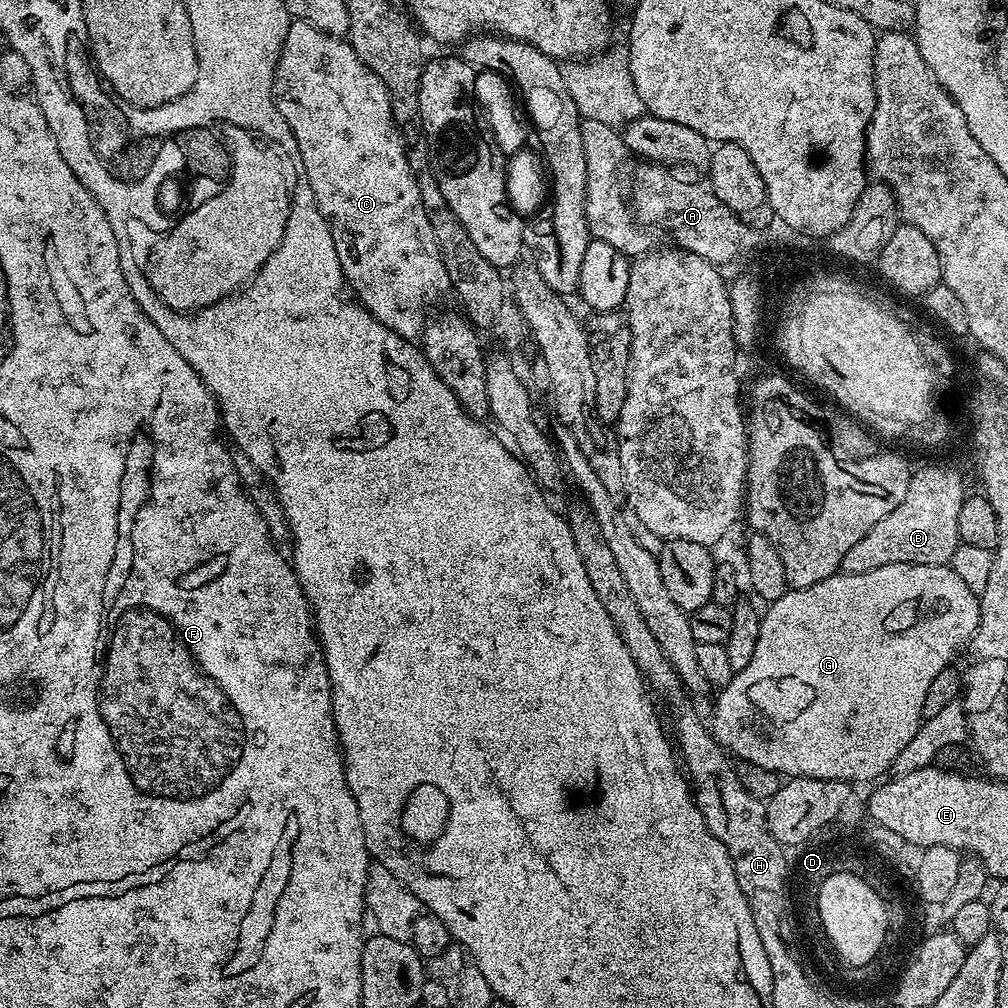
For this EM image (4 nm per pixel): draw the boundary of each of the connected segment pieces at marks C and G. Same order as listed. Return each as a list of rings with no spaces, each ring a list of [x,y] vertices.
[[[293,19],[288,25],[288,33],[284,39],[284,45],[280,47],[280,61],[276,63],[274,73],[274,99],[276,111],[280,113],[281,121],[292,131],[296,139],[296,148],[300,151],[300,164],[304,167],[304,176],[307,187],[312,189],[318,210],[323,214],[325,221],[330,225],[332,237],[336,239],[336,249],[340,265],[344,271],[344,279],[347,287],[356,291],[355,299],[364,305],[364,309],[370,312],[376,320],[381,320],[390,330],[394,330],[406,340],[415,341],[423,333],[426,321],[429,319],[428,307],[432,299],[439,292],[448,292],[450,285],[446,266],[440,257],[440,251],[434,238],[432,223],[428,220],[429,209],[424,208],[424,200],[420,197],[420,184],[412,173],[412,164],[404,153],[404,144],[400,141],[401,133],[392,116],[392,98],[389,96],[383,82],[369,70],[358,58],[358,54],[352,49],[347,39],[339,36],[330,36],[328,33],[310,26],[304,20]]]
[[[891,564],[878,566],[866,574],[850,574],[841,571],[814,586],[794,588],[782,598],[771,601],[760,617],[758,647],[750,658],[750,663],[735,673],[732,681],[725,688],[719,689],[716,709],[710,719],[710,731],[720,747],[727,750],[737,761],[754,762],[762,770],[770,770],[784,778],[805,776],[806,778],[826,778],[827,780],[872,780],[875,776],[883,777],[891,769],[894,758],[906,747],[906,742],[914,738],[924,716],[924,703],[930,685],[942,670],[953,667],[956,655],[967,649],[976,633],[980,617],[980,602],[971,590],[954,574],[950,566],[943,564]]]

